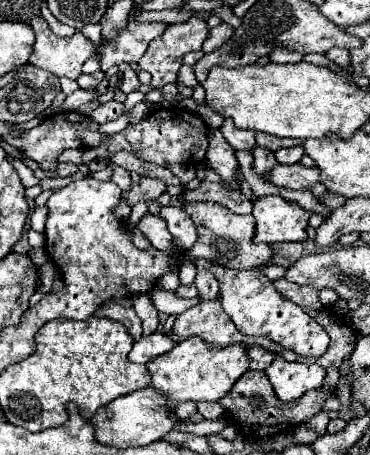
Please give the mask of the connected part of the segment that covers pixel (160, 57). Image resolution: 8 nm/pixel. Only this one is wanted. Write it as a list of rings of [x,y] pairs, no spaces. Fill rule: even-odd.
[[[192,16],[186,22],[168,26],[160,38],[152,40],[138,62],[142,70],[150,73],[150,86],[162,88],[168,82],[174,82],[182,66],[182,56],[190,50],[202,48],[206,36],[206,22]]]

